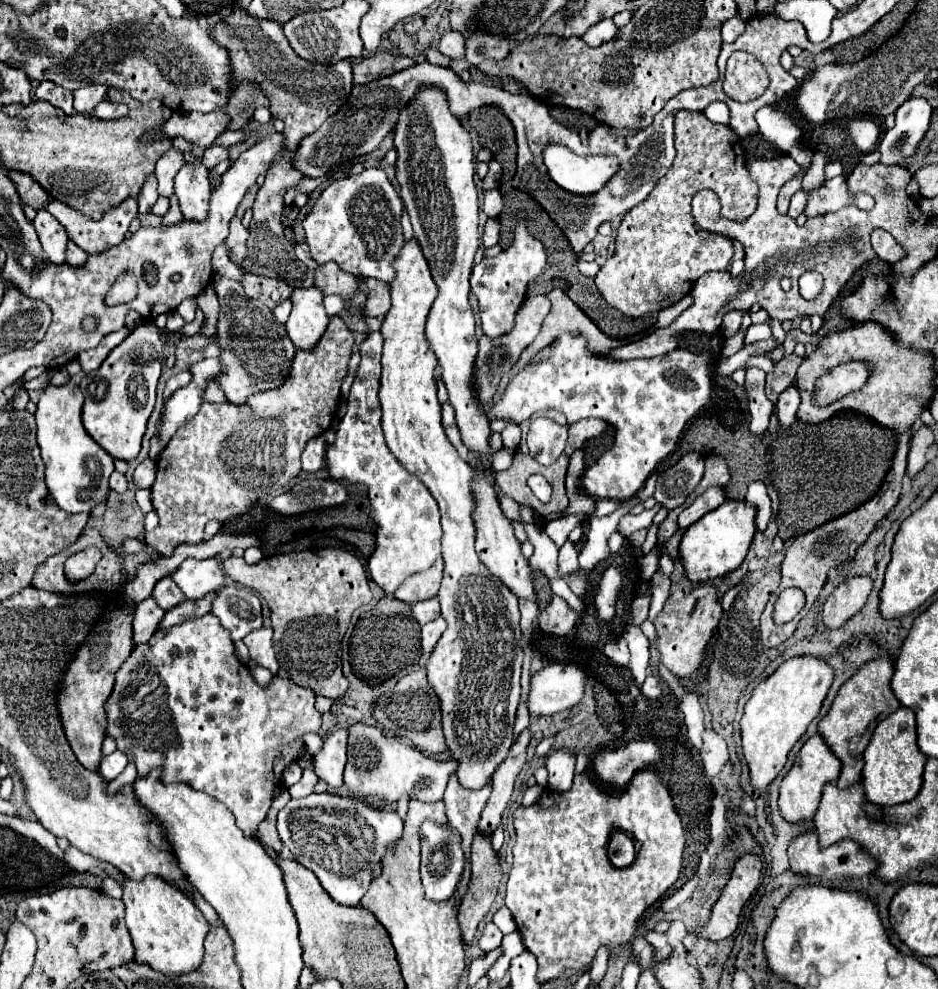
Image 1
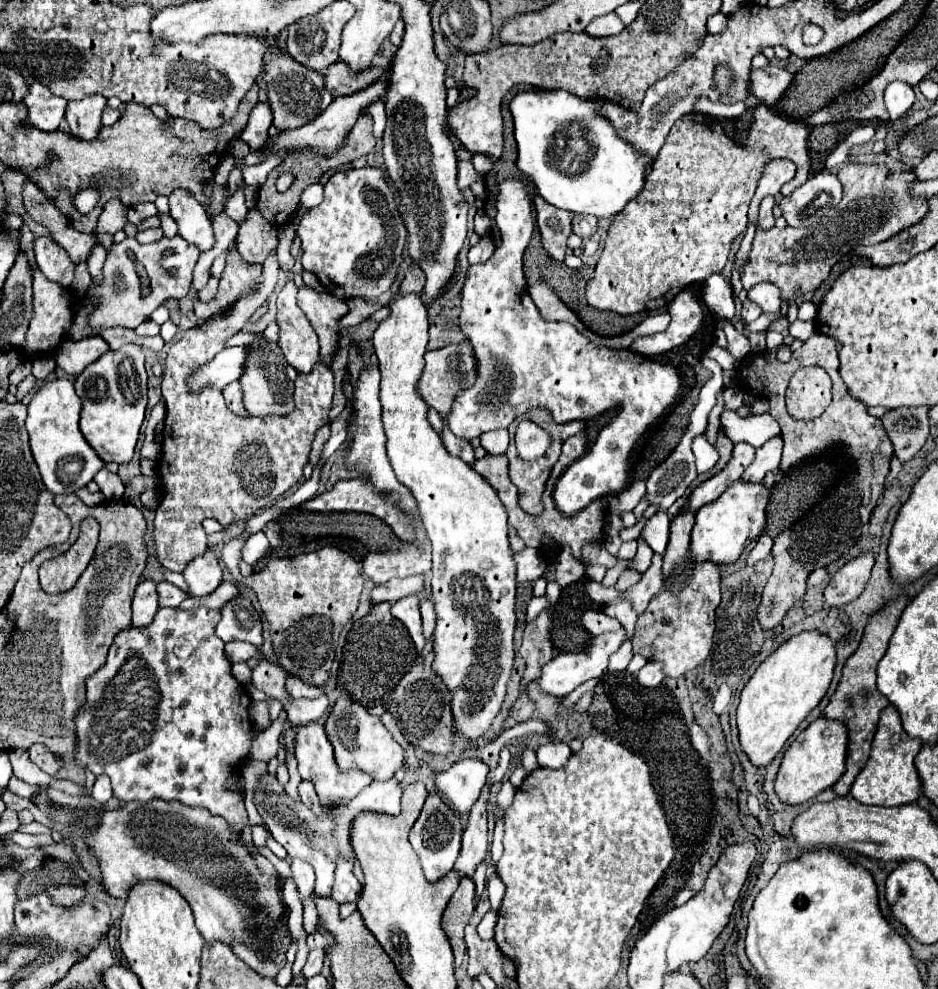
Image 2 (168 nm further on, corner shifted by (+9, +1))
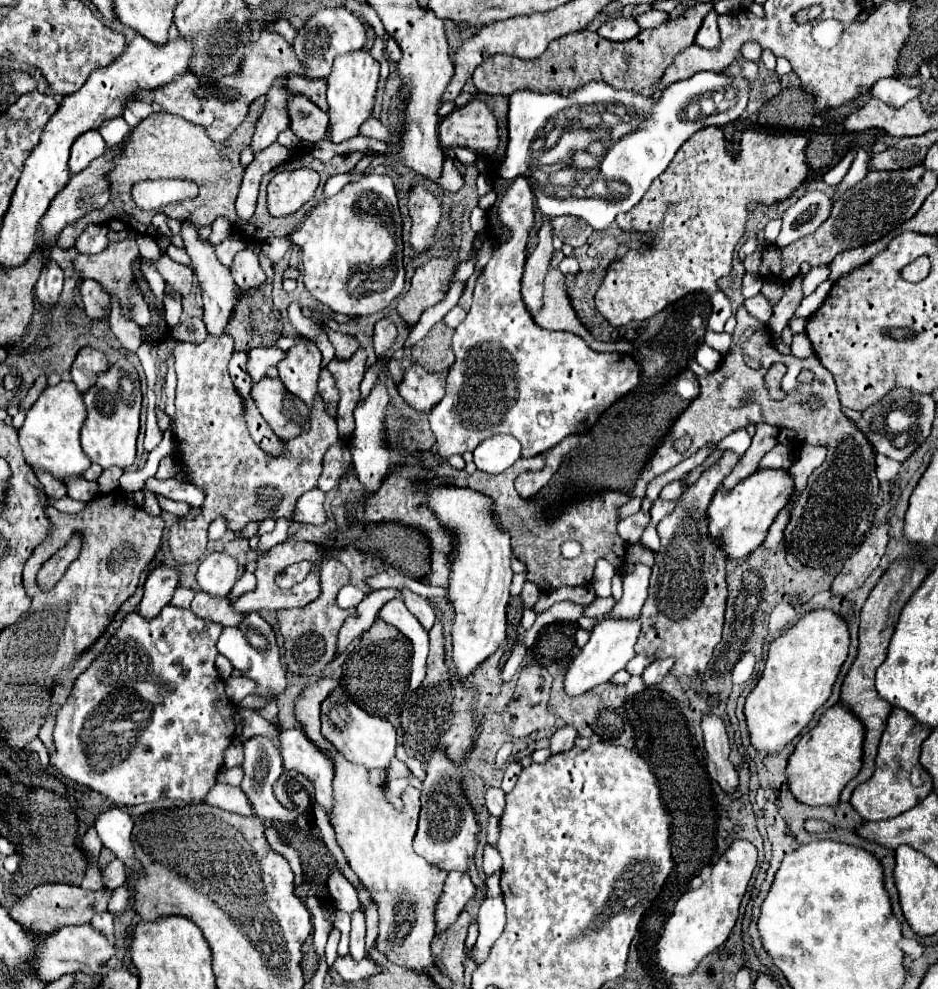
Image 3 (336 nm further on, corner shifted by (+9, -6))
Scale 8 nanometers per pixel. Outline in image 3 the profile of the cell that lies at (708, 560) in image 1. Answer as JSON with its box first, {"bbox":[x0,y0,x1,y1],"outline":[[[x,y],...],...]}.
{"bbox":[707,469,793,559],"outline":[[[759,469],[755,475],[739,481],[735,489],[717,489],[711,505],[707,509],[707,533],[709,537],[725,549],[729,559],[743,559],[753,553],[763,541],[775,521],[777,513],[787,505],[793,491],[793,477],[779,469]]]}

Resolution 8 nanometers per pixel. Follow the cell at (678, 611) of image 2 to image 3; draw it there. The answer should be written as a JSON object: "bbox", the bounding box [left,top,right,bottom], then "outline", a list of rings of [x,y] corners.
{"bbox":[635,451,739,677],"outline":[[[725,451],[725,455],[711,469],[707,469],[697,483],[689,485],[675,511],[657,525],[661,549],[655,553],[649,597],[639,617],[641,633],[635,643],[635,653],[651,657],[653,661],[673,657],[675,665],[671,675],[675,677],[703,675],[715,645],[721,641],[727,599],[727,557],[723,549],[707,537],[707,507],[723,477],[731,473],[737,461],[739,455]]]}

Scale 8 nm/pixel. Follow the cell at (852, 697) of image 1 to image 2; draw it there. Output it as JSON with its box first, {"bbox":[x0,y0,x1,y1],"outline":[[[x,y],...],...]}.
{"bbox":[825,596,909,796],"outline":[[[899,596],[895,600],[889,600],[883,608],[879,608],[879,612],[875,614],[875,618],[871,618],[865,626],[863,632],[863,640],[859,644],[859,648],[855,650],[855,654],[849,656],[849,660],[845,662],[843,668],[843,678],[831,698],[831,702],[825,708],[825,718],[833,718],[833,720],[845,720],[845,726],[849,728],[849,752],[847,752],[847,770],[843,774],[843,778],[833,786],[833,790],[839,796],[847,796],[851,784],[855,782],[857,774],[861,772],[861,768],[865,766],[869,752],[871,752],[871,742],[877,730],[877,720],[881,710],[889,704],[887,698],[883,698],[883,694],[877,690],[875,686],[875,670],[879,660],[883,658],[883,654],[887,652],[891,634],[899,622],[899,616],[903,612],[903,608],[907,606],[909,598],[907,596]]]}

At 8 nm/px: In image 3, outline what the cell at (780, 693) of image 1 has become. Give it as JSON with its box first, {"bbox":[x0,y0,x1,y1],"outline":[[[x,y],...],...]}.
{"bbox":[745,611,849,755],"outline":[[[811,611],[801,621],[797,621],[791,629],[787,629],[781,637],[777,637],[769,645],[769,657],[763,669],[763,675],[755,689],[749,693],[745,701],[745,721],[751,745],[759,753],[775,755],[779,753],[793,737],[801,733],[803,727],[813,719],[813,713],[829,699],[833,683],[841,671],[841,665],[847,659],[849,649],[849,629],[843,619],[839,619],[833,611]]]}

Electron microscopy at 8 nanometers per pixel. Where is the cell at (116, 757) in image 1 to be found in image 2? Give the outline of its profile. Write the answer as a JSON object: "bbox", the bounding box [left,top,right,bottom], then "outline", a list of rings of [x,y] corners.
{"bbox":[93,776,113,804],"outline":[[[99,776],[95,780],[95,786],[93,786],[93,798],[99,802],[99,804],[107,804],[111,800],[113,792],[111,792],[111,784],[109,784],[109,778],[107,776]]]}

